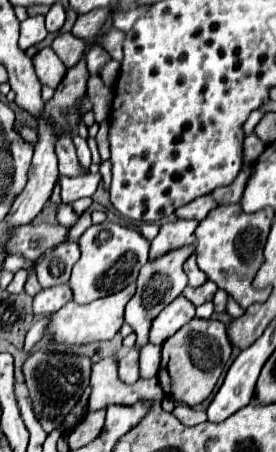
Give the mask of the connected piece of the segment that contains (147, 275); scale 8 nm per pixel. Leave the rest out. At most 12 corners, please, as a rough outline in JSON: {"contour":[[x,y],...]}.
{"contour":[[180,247],[146,263],[126,305],[136,349],[150,343],[156,315],[188,285]]}

